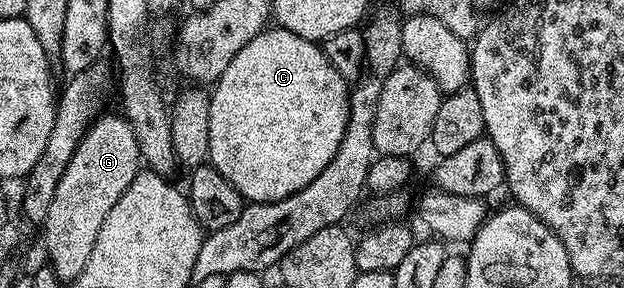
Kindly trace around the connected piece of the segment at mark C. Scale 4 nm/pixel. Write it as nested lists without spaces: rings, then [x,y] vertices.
[[[278,25],[263,30],[257,37],[253,37],[253,41],[249,41],[249,45],[245,45],[245,49],[241,49],[241,53],[237,53],[237,57],[233,57],[233,61],[229,61],[229,69],[225,69],[225,73],[221,73],[221,77],[213,84],[207,104],[210,166],[216,167],[221,173],[221,177],[225,177],[225,181],[229,181],[229,185],[233,185],[233,189],[241,192],[244,200],[253,203],[281,201],[285,197],[305,189],[305,185],[309,185],[309,181],[313,181],[313,177],[317,177],[317,173],[321,173],[321,169],[325,169],[325,165],[329,165],[329,161],[333,161],[333,157],[341,145],[341,137],[345,135],[345,125],[349,117],[348,94],[347,80],[341,77],[341,73],[337,73],[337,69],[333,69],[333,65],[329,65],[329,57],[325,57],[322,46],[316,40],[297,37],[297,33],[289,33]]]

